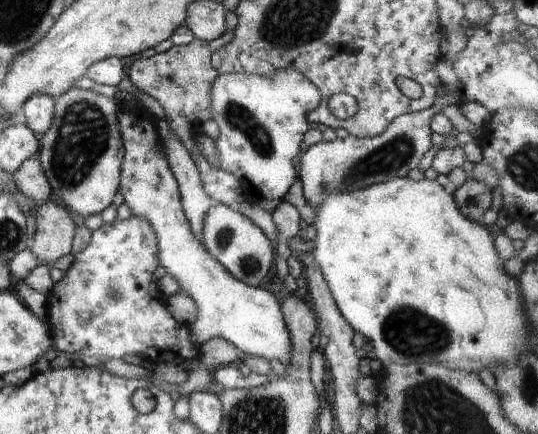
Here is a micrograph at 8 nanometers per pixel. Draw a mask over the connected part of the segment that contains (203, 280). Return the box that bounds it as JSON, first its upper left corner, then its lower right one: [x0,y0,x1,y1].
[117,106,292,366]

